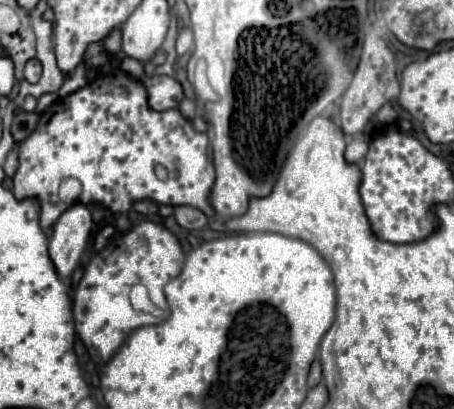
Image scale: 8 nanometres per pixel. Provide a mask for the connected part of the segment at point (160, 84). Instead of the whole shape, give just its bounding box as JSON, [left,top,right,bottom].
[143,75,183,111]

